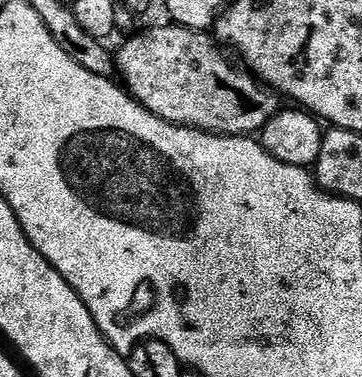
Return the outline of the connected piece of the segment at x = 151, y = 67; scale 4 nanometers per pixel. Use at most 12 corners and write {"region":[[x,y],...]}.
{"region":[[167,23],[116,73],[168,123],[257,134],[279,94],[209,32]]}

